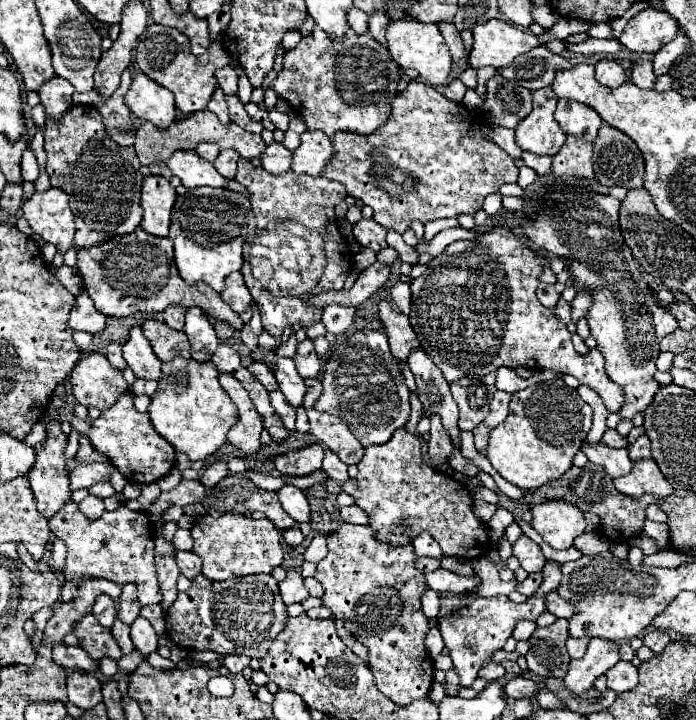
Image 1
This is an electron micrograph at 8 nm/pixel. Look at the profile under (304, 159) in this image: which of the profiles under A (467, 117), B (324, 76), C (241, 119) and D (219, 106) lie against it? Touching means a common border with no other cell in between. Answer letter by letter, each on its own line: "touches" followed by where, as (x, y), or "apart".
A: touches (330, 158)
B: touches (320, 131)
C: apart
D: apart

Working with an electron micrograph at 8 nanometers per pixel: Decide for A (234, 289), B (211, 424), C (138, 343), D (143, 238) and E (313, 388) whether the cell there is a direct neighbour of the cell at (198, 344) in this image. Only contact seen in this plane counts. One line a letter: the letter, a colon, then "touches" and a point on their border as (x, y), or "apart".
A: apart
B: touches (199, 361)
C: apart
D: touches (200, 309)
E: apart

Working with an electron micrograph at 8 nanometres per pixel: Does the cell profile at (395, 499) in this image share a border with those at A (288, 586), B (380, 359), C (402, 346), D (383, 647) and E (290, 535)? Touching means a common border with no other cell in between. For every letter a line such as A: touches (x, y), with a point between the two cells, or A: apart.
A: apart
B: touches (385, 441)
C: apart
D: touches (386, 542)
E: apart

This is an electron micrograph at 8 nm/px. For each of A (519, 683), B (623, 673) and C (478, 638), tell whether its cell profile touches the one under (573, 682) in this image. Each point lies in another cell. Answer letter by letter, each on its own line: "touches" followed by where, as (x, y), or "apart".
A: apart
B: touches (611, 667)
C: apart

